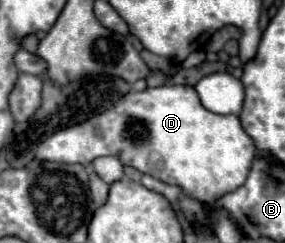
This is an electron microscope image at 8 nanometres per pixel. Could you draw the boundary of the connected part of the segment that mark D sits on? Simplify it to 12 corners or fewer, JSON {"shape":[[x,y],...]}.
{"shape":[[187,85],[129,91],[39,161],[125,165],[215,203],[257,155]]}

